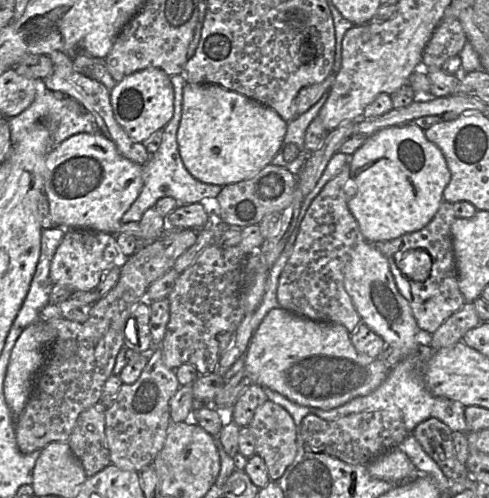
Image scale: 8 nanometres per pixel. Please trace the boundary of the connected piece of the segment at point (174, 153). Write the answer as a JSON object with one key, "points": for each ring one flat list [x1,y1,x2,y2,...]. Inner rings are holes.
{"points":[[181,73,171,76,174,88,174,114,169,123,164,127,162,143,154,154,150,155,148,162,143,166,143,187,137,199,122,216,122,223,141,221,145,211,153,206,163,197,172,197,178,205,186,205,201,202,204,205,213,205,214,200,222,190,223,186,207,184,196,179,185,167,177,142,177,133,183,112,183,90,186,84]]}

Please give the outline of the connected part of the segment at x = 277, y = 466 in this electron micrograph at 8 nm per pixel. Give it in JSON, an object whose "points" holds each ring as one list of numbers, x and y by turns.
{"points":[[268,399,257,407,249,428,255,437,255,453,264,460,270,480,277,481,297,453,296,427,292,416]]}

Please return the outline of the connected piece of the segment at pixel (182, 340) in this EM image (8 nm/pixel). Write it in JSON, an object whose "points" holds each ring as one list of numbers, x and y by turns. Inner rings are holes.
{"points":[[207,246,178,277,167,296,170,319,160,345,165,365,176,370,183,363,193,364,199,375,215,372,220,360,218,335,236,332,244,310,245,264,247,254,240,247]]}

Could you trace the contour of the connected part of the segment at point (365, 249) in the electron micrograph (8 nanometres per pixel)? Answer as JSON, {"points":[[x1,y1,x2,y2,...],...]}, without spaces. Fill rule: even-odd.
{"points":[[366,241,352,250,344,267,344,287,362,322,378,334,387,346,414,349,420,344,420,328,412,309,396,286,388,259,373,243]]}

